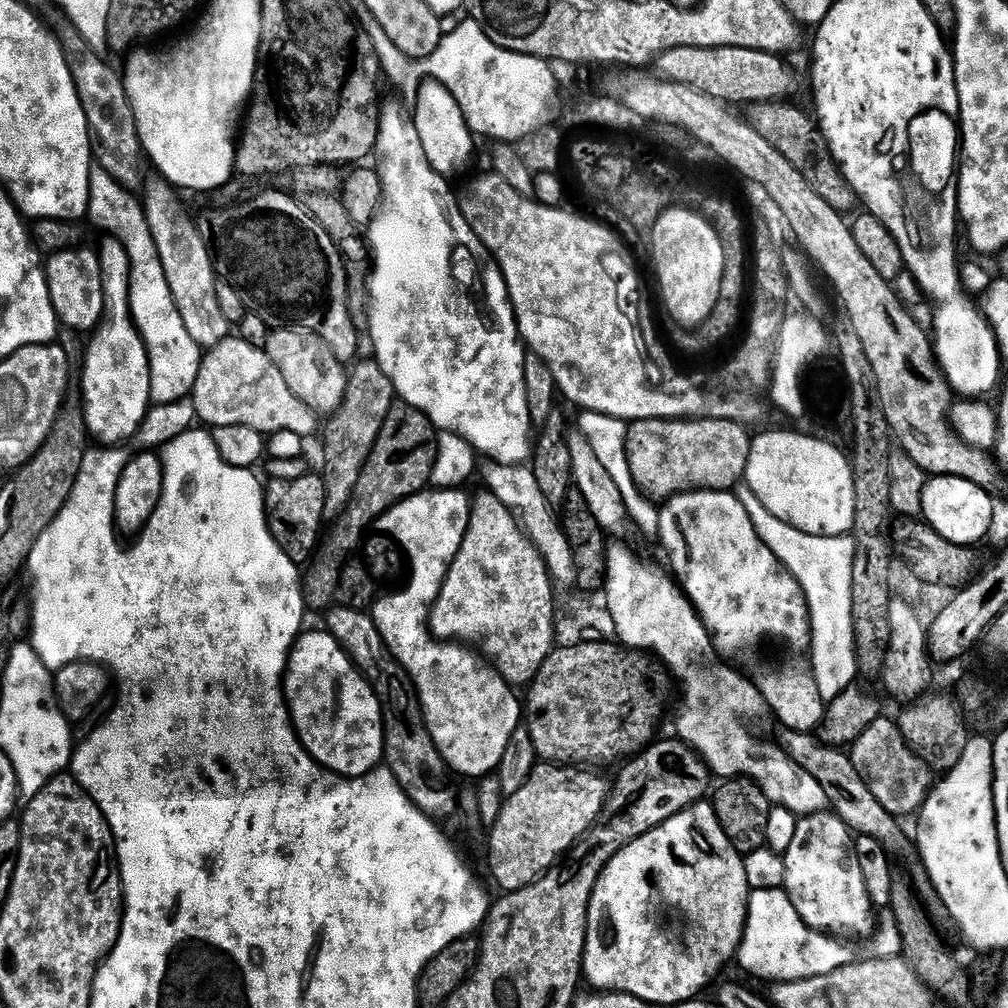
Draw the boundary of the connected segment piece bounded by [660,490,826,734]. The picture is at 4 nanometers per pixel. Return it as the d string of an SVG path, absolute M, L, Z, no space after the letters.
M697 490L695 492L682 492L679 496L671 497L663 505L664 508L660 512L660 540L664 543L664 548L668 551L668 556L672 559L672 568L676 571L674 573L675 579L682 585L685 596L691 600L693 607L700 620L708 628L712 635L712 642L715 644L715 649L721 657L729 656L732 660L737 660L740 664L756 664L760 660L760 655L764 652L764 647L767 646L768 640L777 640L782 647L788 648L784 652L785 660L780 660L777 664L772 664L769 668L761 670L757 676L754 676L754 683L759 688L759 695L764 698L765 702L772 707L772 712L781 721L779 722L783 727L793 728L794 731L801 734L807 734L808 731L813 731L814 727L819 725L820 720L823 719L824 710L826 707L825 701L820 699L818 694L818 686L814 682L814 674L812 673L811 663L805 659L806 653L812 646L812 627L810 626L810 614L808 613L808 603L804 597L804 591L800 583L795 580L788 572L787 568L780 563L779 558L775 556L771 550L766 546L766 542L762 542L762 538L758 534L758 530L754 530L754 522L750 522L750 514L746 514L746 506L743 499L732 490L725 490L723 492L710 492L707 490Z

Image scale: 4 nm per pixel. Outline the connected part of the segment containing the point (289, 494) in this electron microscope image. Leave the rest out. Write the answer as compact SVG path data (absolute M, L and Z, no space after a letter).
M307 474L293 480L267 481L264 490L264 515L268 531L279 542L280 547L297 562L307 561L313 555L322 534L320 523L326 519L325 506L326 486L323 475Z

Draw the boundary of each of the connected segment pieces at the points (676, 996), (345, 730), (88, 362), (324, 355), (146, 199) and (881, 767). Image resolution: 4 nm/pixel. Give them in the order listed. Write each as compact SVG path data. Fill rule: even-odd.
M701 802L690 805L677 816L671 816L666 822L662 822L656 828L642 834L638 839L632 840L610 858L610 862L602 870L598 882L592 891L592 897L588 903L588 929L586 930L586 942L584 943L584 967L582 976L585 981L593 984L593 989L604 992L625 992L636 996L639 1000L645 1000L650 1006L656 1004L672 1004L679 1006L687 1000L697 999L700 992L728 963L737 959L740 951L740 943L744 937L744 927L748 921L748 897L750 895L750 881L748 871L744 865L745 857L726 838L722 826L716 817L711 803Z
M307 632L296 637L284 669L282 683L288 717L292 720L302 747L322 767L338 776L365 776L379 767L384 759L384 719L378 698L368 685L368 679L358 671L331 632Z
M103 235L96 246L102 283L104 315L91 335L84 360L80 393L89 433L108 444L129 441L138 431L152 402L149 394L149 362L144 342L129 310L130 262L116 236Z
M284 326L271 333L268 340L268 357L282 370L286 386L293 394L317 414L333 414L340 409L348 390L349 369L345 361L339 360L325 340L314 332L296 326Z
M152 174L147 180L148 177L142 184L144 213L150 234L154 234L154 246L158 246L158 258L162 258L162 270L166 270L166 282L170 282L170 294L178 306L178 314L182 314L190 338L194 338L201 349L213 348L228 338L230 325L222 314L222 306L218 306L218 277L212 266L211 251L202 238L197 221L188 217L180 201L181 193L159 174Z
M895 719L875 720L866 730L852 741L850 755L853 765L860 772L860 778L868 784L874 798L885 810L897 818L919 813L926 799L926 787L920 772L916 769L917 757L911 755L907 744L900 736L900 726Z

